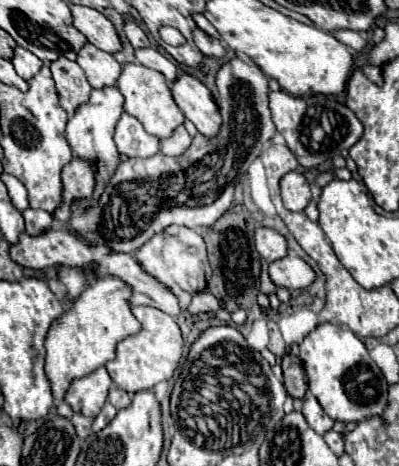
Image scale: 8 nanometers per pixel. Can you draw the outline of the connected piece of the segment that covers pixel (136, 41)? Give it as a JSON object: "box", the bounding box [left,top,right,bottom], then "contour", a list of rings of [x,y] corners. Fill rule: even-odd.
{"box":[124,23,150,49],"contour":[[[126,23],[126,25],[124,25],[124,33],[126,33],[126,37],[130,39],[130,43],[132,43],[134,49],[150,47],[150,41],[148,41],[146,33],[144,33],[136,23]]]}

